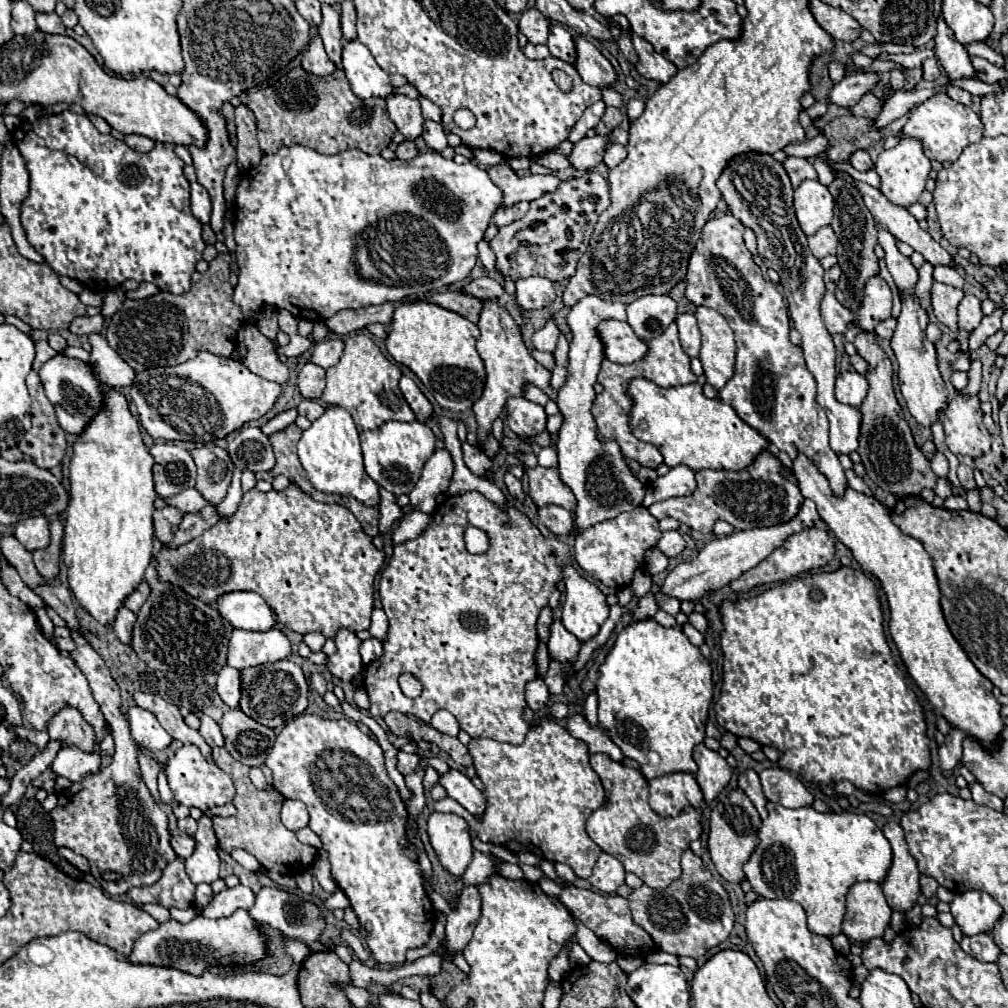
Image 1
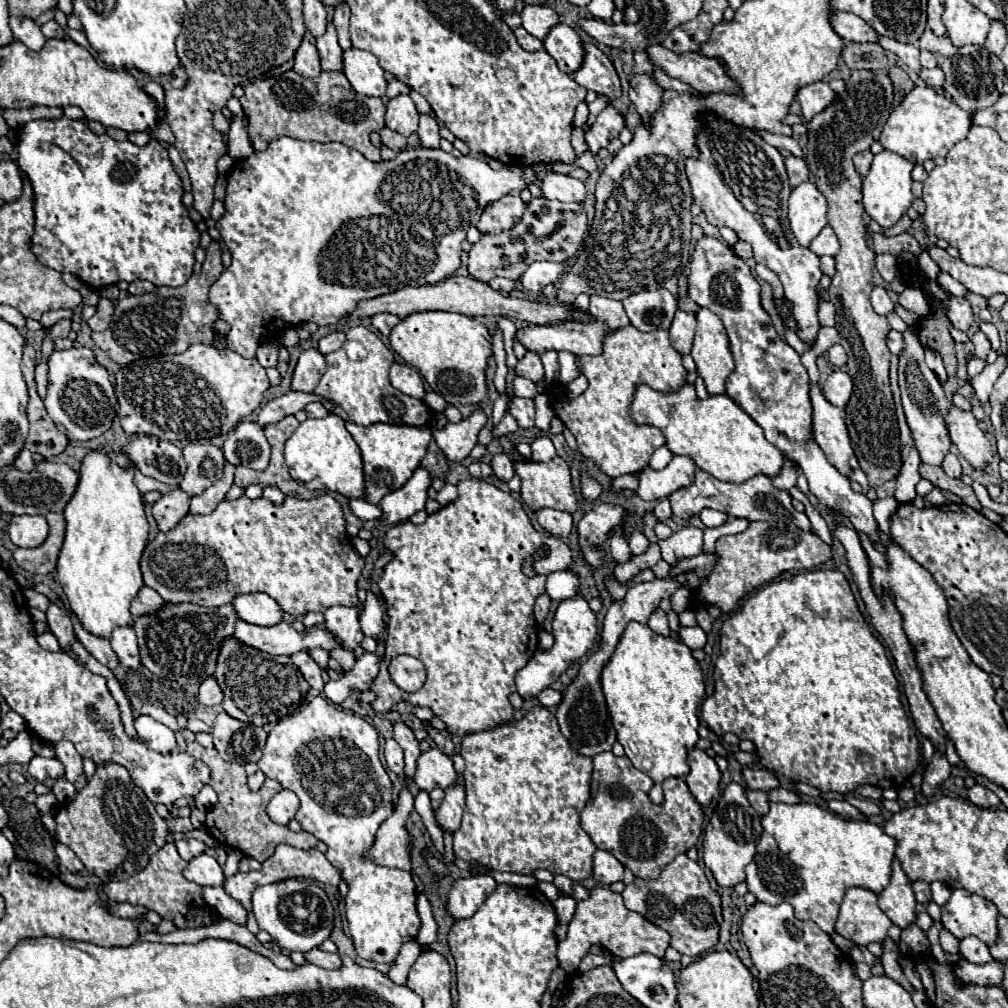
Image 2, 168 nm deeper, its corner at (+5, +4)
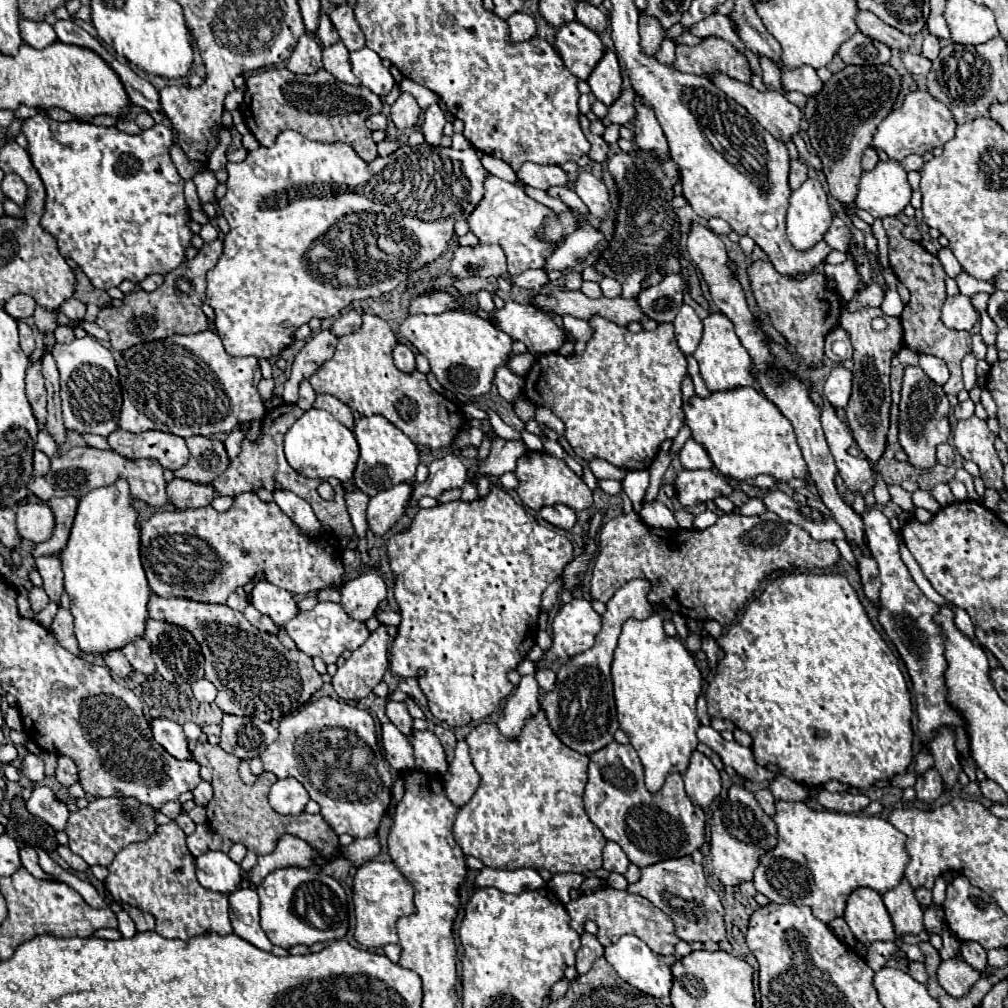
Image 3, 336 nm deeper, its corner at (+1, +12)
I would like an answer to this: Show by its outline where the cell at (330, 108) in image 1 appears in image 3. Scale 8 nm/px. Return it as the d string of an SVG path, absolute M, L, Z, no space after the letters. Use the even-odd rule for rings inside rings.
M279 66L279 68L269 68L247 78L243 116L245 116L245 124L249 126L249 130L259 140L261 146L273 146L279 132L295 130L315 142L325 142L325 144L345 142L359 154L359 158L363 158L365 162L371 162L377 158L377 144L371 138L371 130L365 126L365 118L371 114L379 114L381 106L383 106L381 98L375 96L371 90L363 86L349 86L333 78L327 70L319 70L315 74L293 74L287 68Z

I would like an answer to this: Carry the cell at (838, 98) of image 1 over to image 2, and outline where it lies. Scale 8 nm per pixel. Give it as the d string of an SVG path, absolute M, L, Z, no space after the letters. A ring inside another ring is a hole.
M821 80L821 82L813 82L805 88L801 88L795 98L801 104L801 112L803 112L805 122L809 122L809 120L813 120L813 116L817 112L823 112L837 98L837 94L829 88L827 82Z

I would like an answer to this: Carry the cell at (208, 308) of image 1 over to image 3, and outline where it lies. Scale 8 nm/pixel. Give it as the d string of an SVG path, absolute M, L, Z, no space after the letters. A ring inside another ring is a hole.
M221 240L205 244L193 260L187 260L181 268L169 272L155 292L137 290L123 298L121 308L103 308L97 316L97 324L109 332L111 346L123 352L139 342L159 340L173 334L203 332L207 328L207 316L201 310L201 304L205 302L205 274L217 264L221 250Z

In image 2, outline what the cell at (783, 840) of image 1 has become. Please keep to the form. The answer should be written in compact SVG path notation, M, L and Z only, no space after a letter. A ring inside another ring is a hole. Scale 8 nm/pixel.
M773 804L761 818L763 834L757 854L747 864L749 892L765 904L789 902L799 920L813 920L831 934L839 904L849 886L865 886L879 894L891 878L895 840L877 824L845 820L817 804Z

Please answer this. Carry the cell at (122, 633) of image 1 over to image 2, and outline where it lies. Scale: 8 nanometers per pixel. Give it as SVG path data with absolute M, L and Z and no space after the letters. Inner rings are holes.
M131 626L115 628L113 636L111 636L111 646L113 646L113 650L119 656L119 662L123 666L137 668L141 664L139 650L137 650L137 638L135 638L135 632Z

